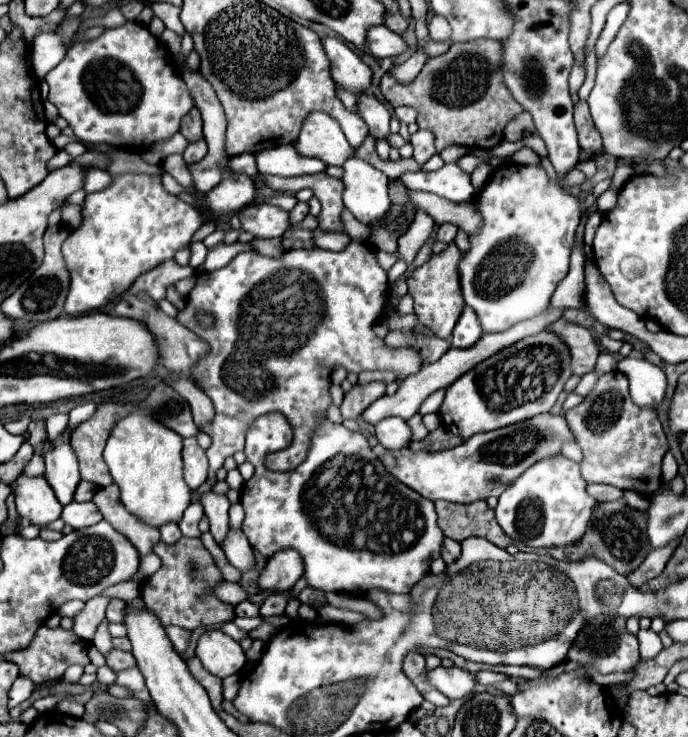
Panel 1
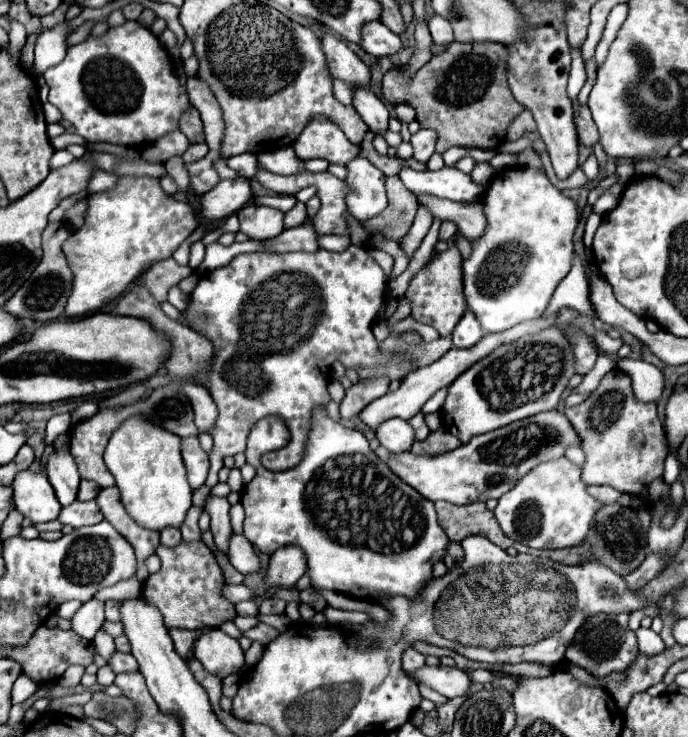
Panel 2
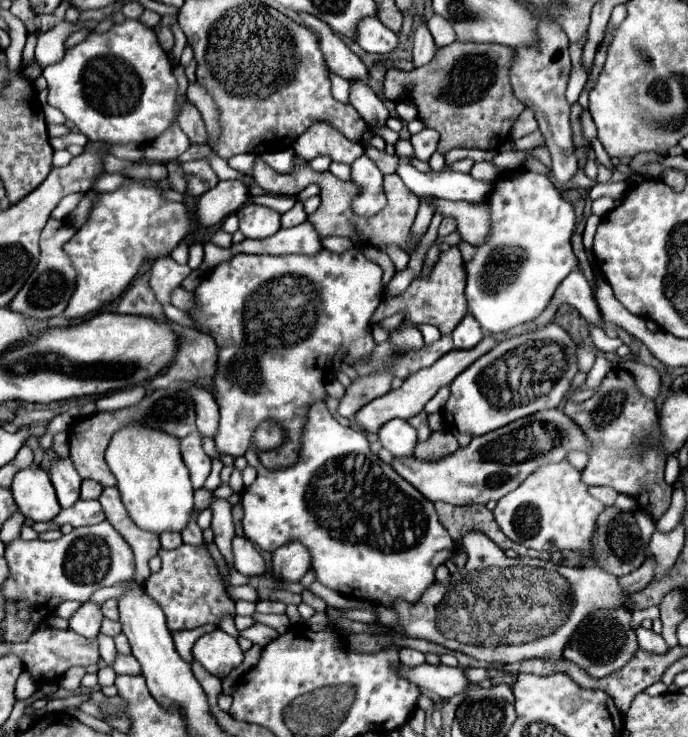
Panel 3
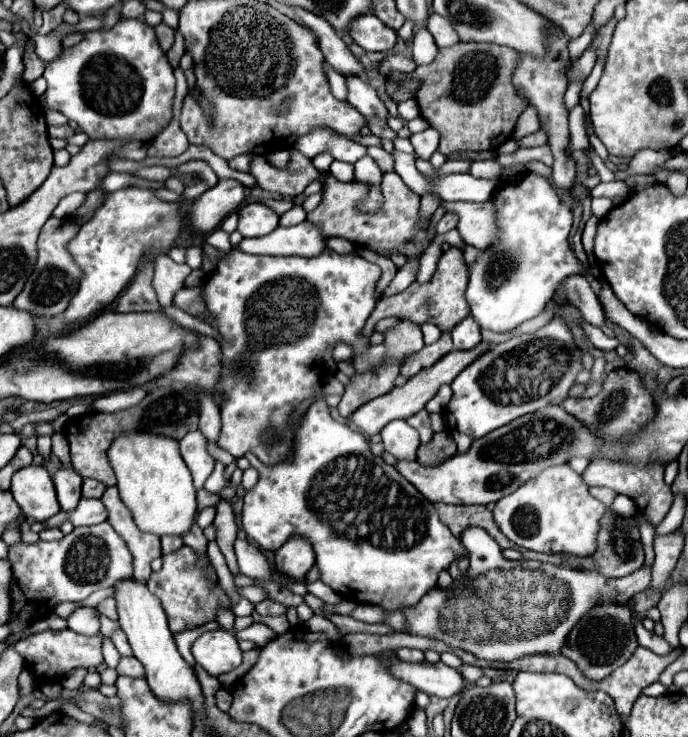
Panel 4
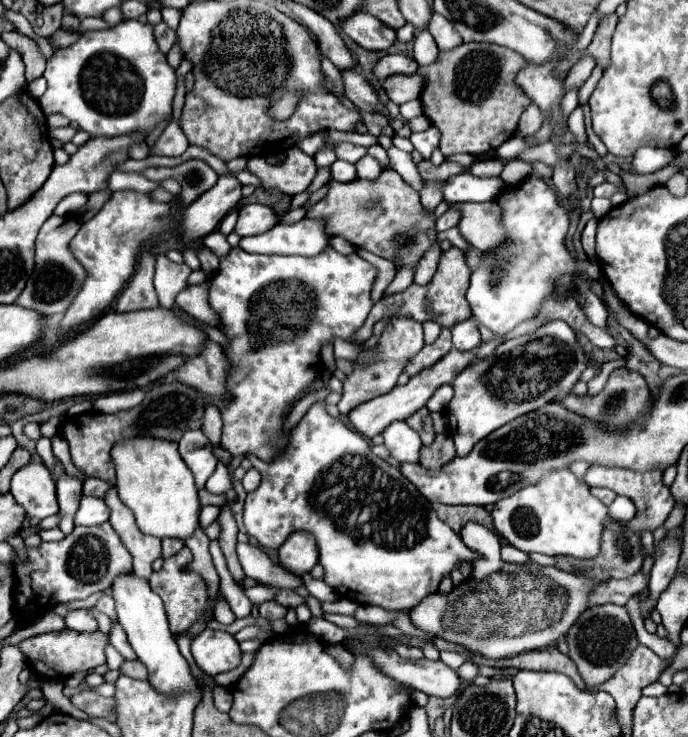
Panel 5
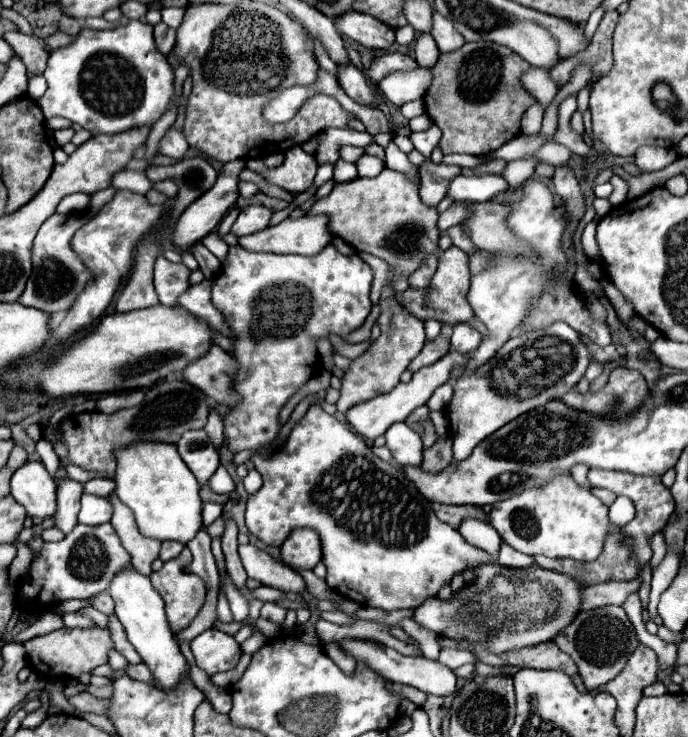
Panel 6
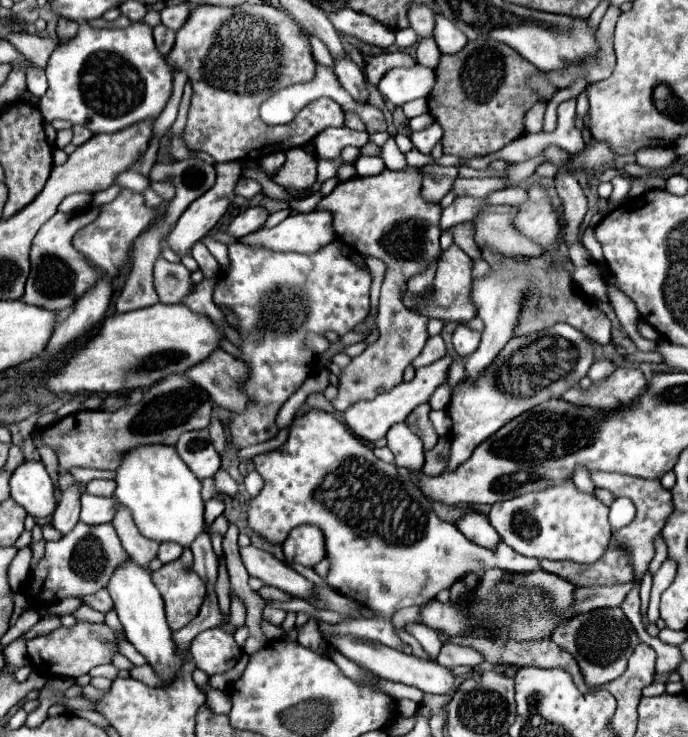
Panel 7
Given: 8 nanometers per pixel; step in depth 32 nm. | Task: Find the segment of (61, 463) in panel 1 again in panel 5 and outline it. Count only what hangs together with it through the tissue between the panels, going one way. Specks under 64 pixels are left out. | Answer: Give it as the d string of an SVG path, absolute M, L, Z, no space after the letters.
M64 472L58 476L56 480L56 492L58 492L58 506L60 506L60 514L62 514L62 520L60 520L60 530L64 534L70 534L74 524L72 524L72 516L80 504L80 498L82 498L82 480Z

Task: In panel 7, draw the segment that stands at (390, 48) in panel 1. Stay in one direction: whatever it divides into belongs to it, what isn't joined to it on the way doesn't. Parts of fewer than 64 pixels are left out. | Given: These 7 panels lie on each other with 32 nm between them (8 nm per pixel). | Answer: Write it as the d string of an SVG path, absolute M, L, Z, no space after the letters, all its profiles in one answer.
M352 8L332 12L330 20L338 32L354 36L368 46L390 48L394 44L394 30L384 28L384 24L372 20L372 16L364 16L360 12L354 12Z

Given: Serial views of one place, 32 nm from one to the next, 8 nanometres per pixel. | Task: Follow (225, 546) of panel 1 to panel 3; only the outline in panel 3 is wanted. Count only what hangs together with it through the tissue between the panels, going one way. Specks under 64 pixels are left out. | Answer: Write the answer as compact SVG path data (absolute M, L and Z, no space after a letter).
M234 536L232 540L232 554L234 554L234 568L246 576L264 574L264 560L254 548L254 544L244 536Z

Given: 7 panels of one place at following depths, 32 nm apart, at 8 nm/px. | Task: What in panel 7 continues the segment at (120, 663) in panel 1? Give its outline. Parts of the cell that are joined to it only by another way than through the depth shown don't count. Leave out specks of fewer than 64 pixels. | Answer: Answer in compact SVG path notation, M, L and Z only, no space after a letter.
M134 666L130 670L130 676L144 682L144 684L148 684L148 686L162 686L162 682L158 680L158 676L152 672L150 666Z

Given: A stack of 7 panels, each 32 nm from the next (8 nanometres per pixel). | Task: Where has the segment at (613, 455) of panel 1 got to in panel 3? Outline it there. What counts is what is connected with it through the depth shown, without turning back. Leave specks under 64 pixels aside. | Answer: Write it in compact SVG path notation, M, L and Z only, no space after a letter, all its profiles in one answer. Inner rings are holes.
M616 368L616 372L608 372L602 380L602 384L598 386L596 394L580 404L566 404L564 406L564 414L568 418L572 418L572 422L588 436L588 464L582 470L582 480L588 486L610 486L620 494L628 494L634 496L640 504L642 510L646 510L654 520L658 520L670 506L670 496L672 496L672 486L668 486L664 482L664 464L666 464L666 456L660 448L660 426L658 426L658 412L656 412L656 404L654 400L644 400L640 394L636 394L632 376L628 376L628 372L622 372L620 368ZM642 440L650 440L650 444L638 454L638 446L642 444Z

